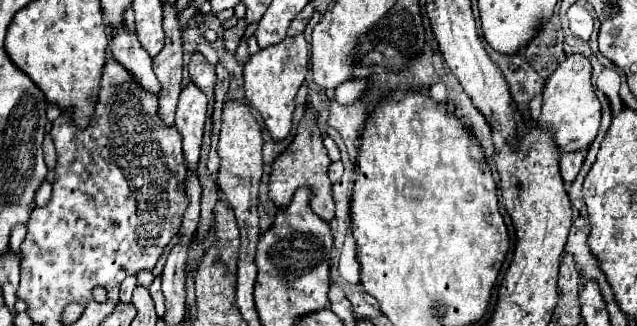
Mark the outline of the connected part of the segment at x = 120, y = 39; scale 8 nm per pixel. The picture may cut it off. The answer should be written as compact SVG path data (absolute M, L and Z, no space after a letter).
M124 24L110 38L110 50L112 50L112 56L126 70L130 70L132 76L138 78L138 82L140 82L142 88L146 88L146 90L150 90L154 94L160 94L160 82L154 76L152 58L148 56L148 52L138 42L138 36L134 32L128 32Z

